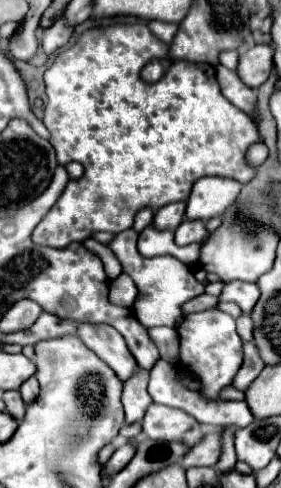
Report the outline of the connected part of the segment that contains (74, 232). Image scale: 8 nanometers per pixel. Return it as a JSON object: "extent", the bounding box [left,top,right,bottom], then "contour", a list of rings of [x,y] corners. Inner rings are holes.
{"extent":[32,24,260,248],"contour":[[[112,24],[112,26],[100,26],[100,28],[90,28],[86,30],[78,42],[64,50],[62,54],[56,56],[54,64],[46,70],[44,74],[44,82],[46,82],[46,94],[48,94],[48,104],[44,106],[44,124],[46,128],[50,130],[52,138],[52,146],[56,150],[56,156],[58,156],[58,162],[60,164],[68,164],[72,160],[80,162],[84,166],[84,176],[80,180],[72,180],[64,194],[58,198],[58,202],[52,206],[46,214],[46,218],[42,220],[34,234],[32,234],[32,240],[40,246],[52,246],[52,248],[64,248],[72,242],[84,242],[88,240],[94,232],[124,232],[128,228],[132,228],[132,222],[134,222],[134,216],[138,210],[142,208],[152,208],[152,210],[158,210],[166,204],[172,204],[172,202],[186,202],[188,196],[190,196],[190,190],[192,190],[192,184],[202,178],[202,176],[224,176],[224,178],[234,178],[242,184],[248,184],[254,176],[256,176],[256,168],[248,164],[246,160],[246,152],[252,144],[260,142],[260,134],[258,134],[258,128],[256,124],[240,110],[236,110],[236,106],[232,106],[220,92],[220,84],[216,80],[216,70],[210,66],[210,64],[196,64],[196,62],[184,62],[184,60],[172,60],[170,54],[168,54],[170,46],[164,44],[162,40],[158,40],[150,28],[146,24]],[[148,58],[166,58],[170,60],[170,68],[168,72],[164,74],[164,78],[160,82],[154,82],[154,84],[148,84],[140,78],[140,70],[144,64],[148,64]]]}

